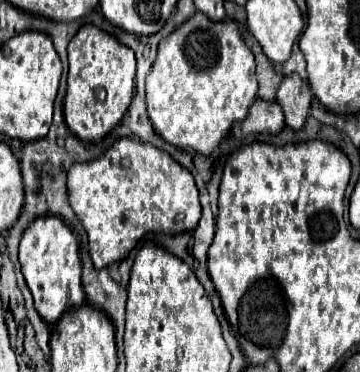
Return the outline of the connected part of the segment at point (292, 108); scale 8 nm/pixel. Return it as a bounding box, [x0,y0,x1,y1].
[277,74,311,130]

